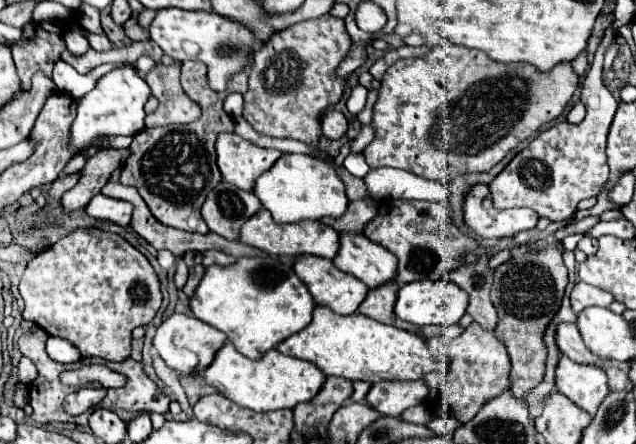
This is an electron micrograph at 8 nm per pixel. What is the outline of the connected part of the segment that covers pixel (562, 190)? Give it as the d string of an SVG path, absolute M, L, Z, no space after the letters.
M609 25L603 41L595 51L591 71L587 73L583 83L581 93L589 93L589 109L585 119L577 125L561 121L549 127L547 131L539 133L527 145L527 149L519 151L489 185L495 209L529 207L541 217L547 217L551 221L565 221L577 211L577 205L581 199L595 197L601 191L601 187L609 177L605 143L617 109L617 101L613 99L613 95L609 93L601 77L605 51L611 47L613 39L615 39L615 31L613 31L613 25Z

